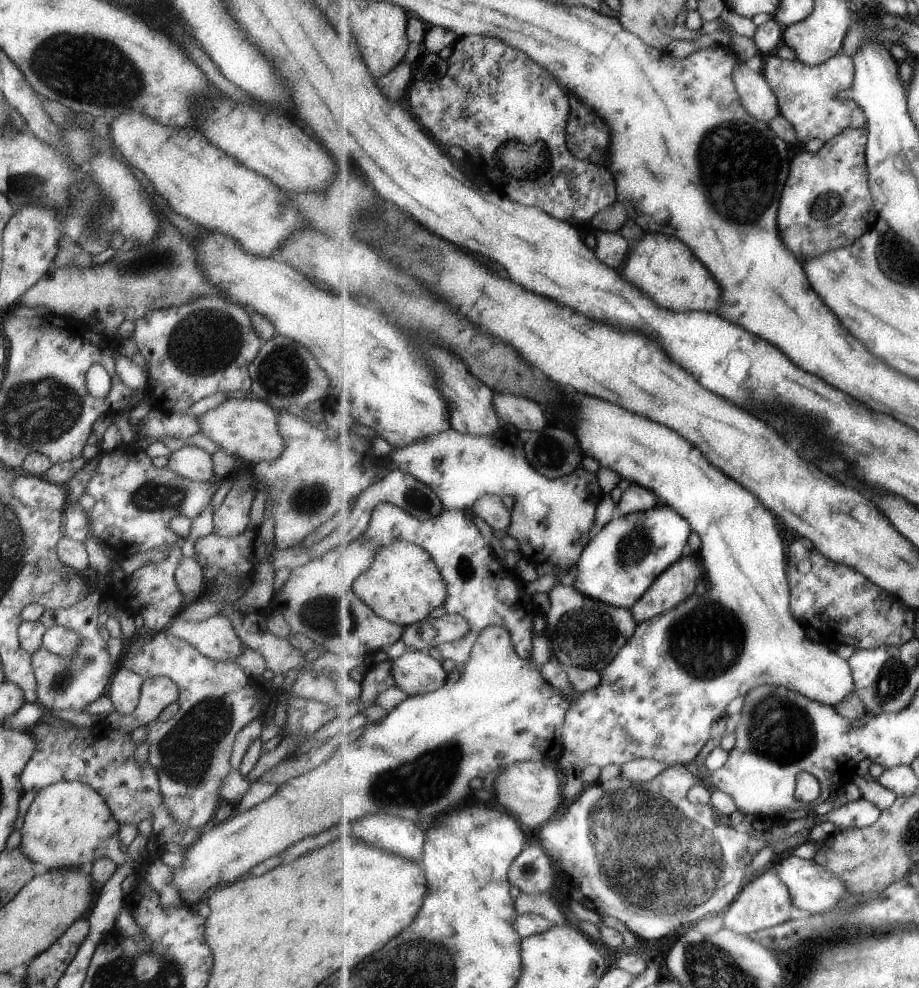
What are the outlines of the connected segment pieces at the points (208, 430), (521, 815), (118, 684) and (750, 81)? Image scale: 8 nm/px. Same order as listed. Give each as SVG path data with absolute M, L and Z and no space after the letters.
M253 397L228 399L215 409L198 416L200 432L231 455L238 455L247 466L266 460L276 460L284 450L284 438L278 432L278 411L270 404Z
M528 760L512 764L500 771L498 778L498 794L500 800L496 802L498 805L508 810L514 815L524 826L524 828L532 833L541 830L565 806L564 800L564 779L558 776L558 770L555 766L546 761Z
M124 667L114 674L108 696L117 713L129 716L134 712L140 700L143 684L143 678L138 673Z
M746 61L736 67L734 72L736 84L739 88L740 96L744 106L756 118L772 124L778 116L782 115L780 110L780 100L774 92L770 82L765 77L762 70L752 70Z

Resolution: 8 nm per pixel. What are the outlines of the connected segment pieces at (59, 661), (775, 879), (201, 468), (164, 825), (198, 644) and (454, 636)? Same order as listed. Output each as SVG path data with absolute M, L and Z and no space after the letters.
M92 588L86 598L81 598L76 604L68 608L50 610L46 608L40 622L46 628L52 628L60 625L70 630L75 630L80 636L80 648L74 656L66 658L66 656L58 656L49 650L41 648L31 654L31 665L36 677L37 703L46 707L53 712L72 708L77 711L85 711L88 704L92 704L104 694L106 686L110 682L112 676L112 660L108 652L103 627L98 626L98 616L100 616L100 604L106 600L105 593L100 592L98 588Z
M772 867L764 872L758 880L748 881L738 900L723 914L724 926L740 934L753 936L764 929L792 921L796 907L794 906L794 896L792 896L790 886L784 882L779 872Z
M195 445L182 446L172 451L168 467L176 474L196 482L215 480L211 454Z
M101 719L92 726L68 726L66 724L61 727L56 727L51 724L46 724L40 720L38 724L34 724L29 732L36 743L36 752L28 761L21 774L21 783L24 792L28 790L42 790L46 786L56 784L57 782L78 781L90 785L108 805L110 814L114 816L114 820L119 826L124 824L134 824L137 826L146 818L152 819L152 836L155 837L162 846L166 846L170 842L178 843L183 850L192 846L202 833L202 830L193 828L184 828L184 824L180 824L178 820L174 820L166 808L166 804L160 798L160 783L156 768L149 762L140 764L135 758L136 743L132 740L130 732L122 732L118 728L114 728L108 724L108 721Z
M222 614L202 622L183 621L176 616L166 630L218 662L234 662L244 650L244 642L236 634L230 620Z
M448 613L444 618L425 618L407 627L403 641L410 650L430 652L446 642L462 640L472 626L462 614Z

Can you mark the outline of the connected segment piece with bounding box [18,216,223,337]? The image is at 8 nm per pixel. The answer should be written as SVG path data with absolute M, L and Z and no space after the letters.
M160 217L160 230L158 236L154 238L154 242L140 246L140 248L132 247L124 252L115 252L113 258L100 266L91 266L90 268L76 268L64 266L64 268L52 268L44 273L44 276L31 286L24 294L20 295L19 304L30 308L48 308L50 314L58 316L70 316L76 319L87 320L92 316L99 322L104 324L104 333L115 337L114 332L119 330L124 320L136 320L146 316L152 310L160 310L160 308L170 308L182 306L190 300L202 298L202 296L223 296L218 290L218 286L214 286L206 274L200 270L200 266L196 264L196 250L194 244L188 242L186 238L180 234L180 230L176 230L170 222L162 220Z

